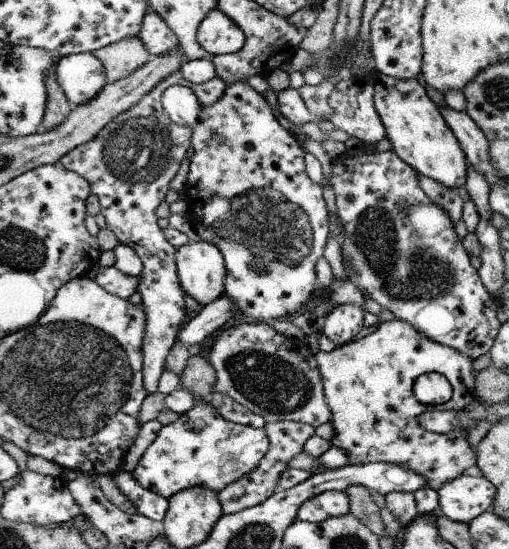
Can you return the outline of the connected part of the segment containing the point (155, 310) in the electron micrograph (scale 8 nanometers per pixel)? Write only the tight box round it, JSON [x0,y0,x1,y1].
[59,70,227,393]

